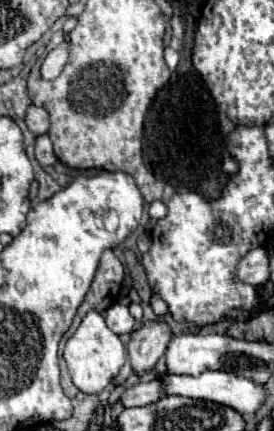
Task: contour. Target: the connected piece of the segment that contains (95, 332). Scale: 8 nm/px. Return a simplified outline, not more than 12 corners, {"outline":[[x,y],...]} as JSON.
{"outline":[[89,311],[63,357],[75,387],[101,393],[125,363],[121,339]]}

